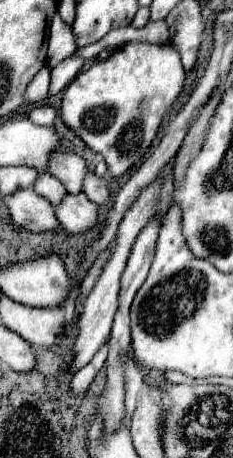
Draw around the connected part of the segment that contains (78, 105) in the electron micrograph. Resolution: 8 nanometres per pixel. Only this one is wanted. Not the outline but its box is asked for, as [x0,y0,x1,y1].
[61,42,185,178]

